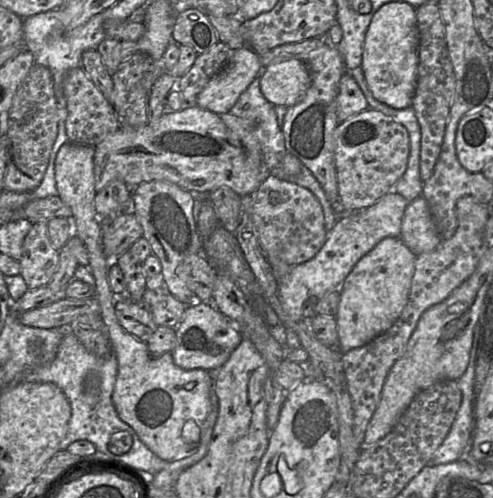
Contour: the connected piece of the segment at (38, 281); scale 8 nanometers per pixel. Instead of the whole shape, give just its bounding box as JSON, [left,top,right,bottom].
[20,222,59,289]

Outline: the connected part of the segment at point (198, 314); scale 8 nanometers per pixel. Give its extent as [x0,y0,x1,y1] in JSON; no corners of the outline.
[171,301,243,371]

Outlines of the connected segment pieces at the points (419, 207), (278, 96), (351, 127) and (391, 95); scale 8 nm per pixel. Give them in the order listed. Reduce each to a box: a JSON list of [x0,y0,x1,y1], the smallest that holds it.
[[401,196,442,255],[260,59,311,108],[334,107,410,212],[361,1,418,109]]

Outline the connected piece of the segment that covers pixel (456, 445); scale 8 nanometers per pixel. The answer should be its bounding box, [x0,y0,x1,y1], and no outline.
[430,364,474,464]

